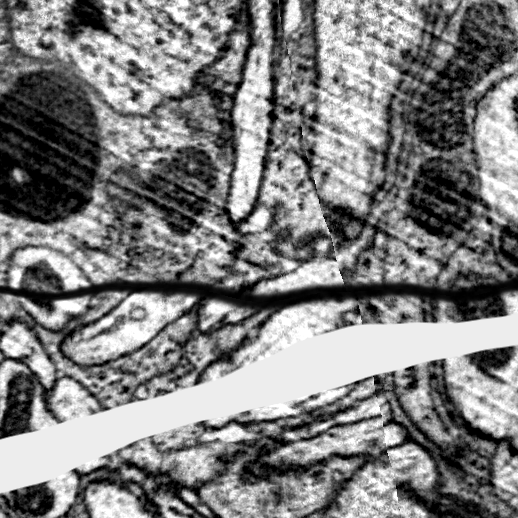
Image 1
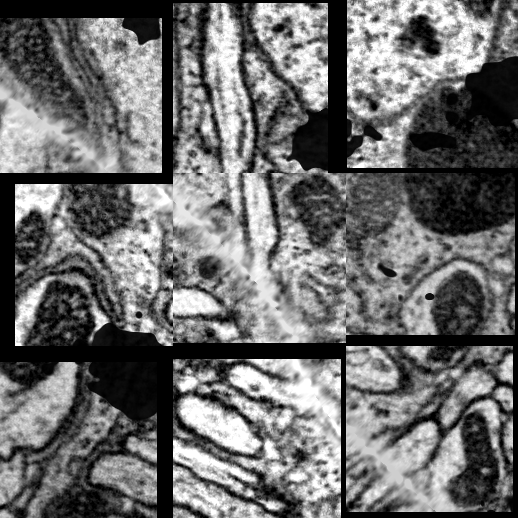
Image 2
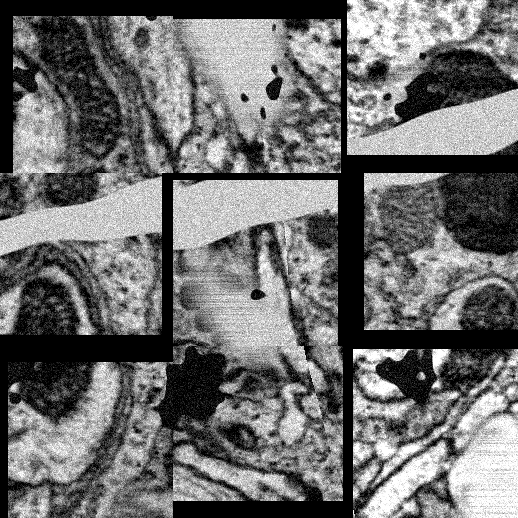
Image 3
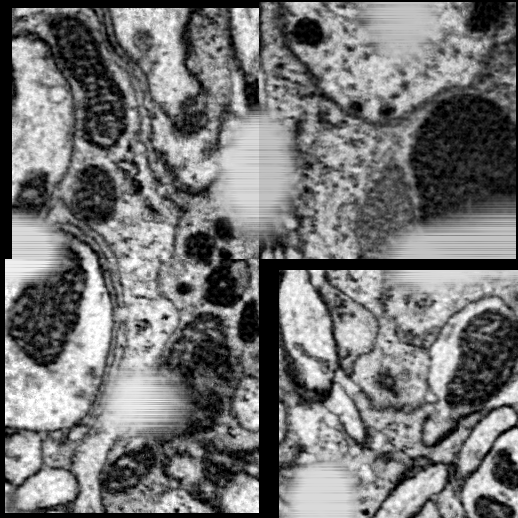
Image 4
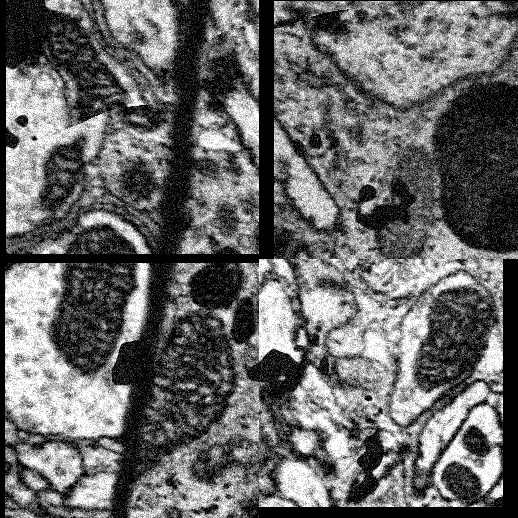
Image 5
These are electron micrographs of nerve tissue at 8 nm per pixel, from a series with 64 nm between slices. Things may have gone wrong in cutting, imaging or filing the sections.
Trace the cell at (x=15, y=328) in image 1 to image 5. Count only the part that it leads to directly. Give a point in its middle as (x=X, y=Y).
(x=443, y=426)

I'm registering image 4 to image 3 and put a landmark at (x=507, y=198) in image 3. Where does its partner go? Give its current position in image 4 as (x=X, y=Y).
(x=479, y=197)

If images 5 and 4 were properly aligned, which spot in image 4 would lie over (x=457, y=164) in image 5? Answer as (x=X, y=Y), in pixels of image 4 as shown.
(x=436, y=175)

